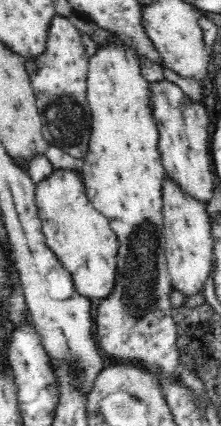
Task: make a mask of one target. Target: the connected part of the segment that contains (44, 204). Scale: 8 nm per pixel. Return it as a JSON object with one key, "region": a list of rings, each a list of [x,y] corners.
{"region":[[[79,169],[54,171],[41,182],[36,184],[35,200],[46,245],[60,264],[71,273],[75,290],[89,300],[106,299],[116,283],[117,255],[119,243],[117,235],[110,227],[109,219],[102,215],[88,199],[83,178],[78,174]]]}

